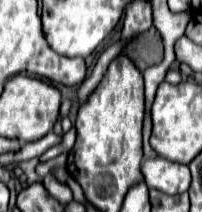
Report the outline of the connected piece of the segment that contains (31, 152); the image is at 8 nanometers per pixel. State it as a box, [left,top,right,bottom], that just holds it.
[16,134,60,162]

